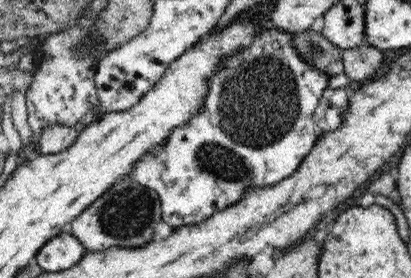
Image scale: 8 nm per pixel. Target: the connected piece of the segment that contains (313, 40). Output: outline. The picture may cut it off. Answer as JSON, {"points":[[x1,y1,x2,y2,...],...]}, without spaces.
{"points":[[309,28,302,32,295,32,291,40,293,40,291,48,309,67,329,78,343,74,344,67,341,61,343,50,333,46,321,32]]}

